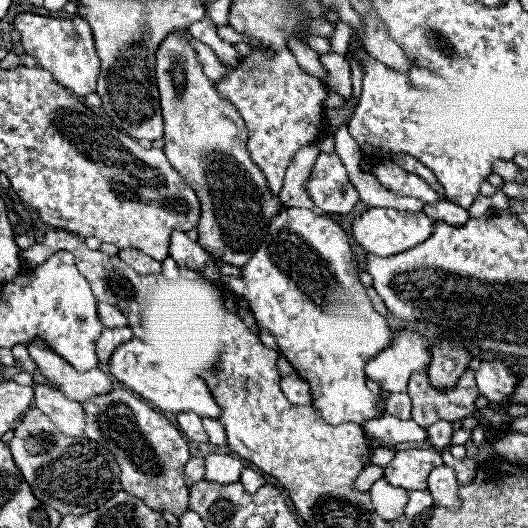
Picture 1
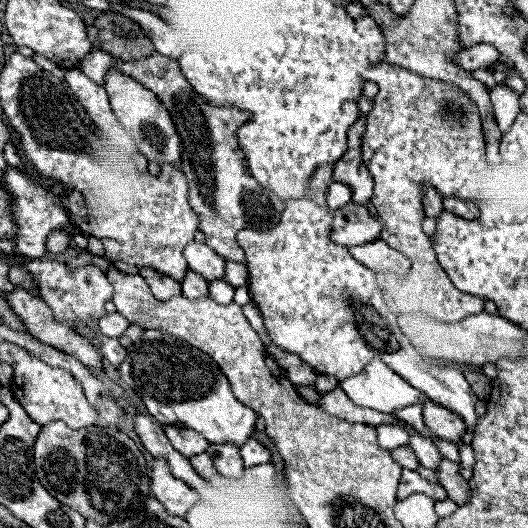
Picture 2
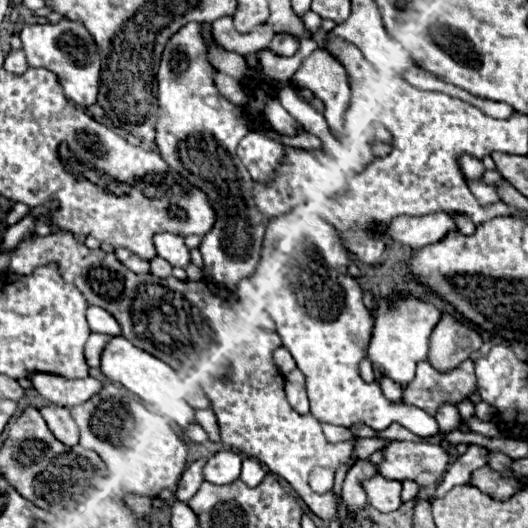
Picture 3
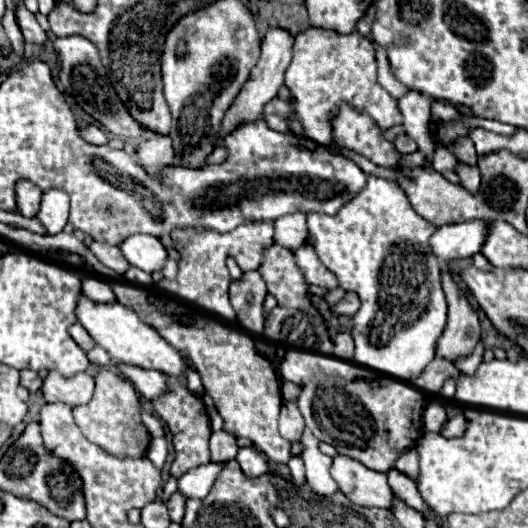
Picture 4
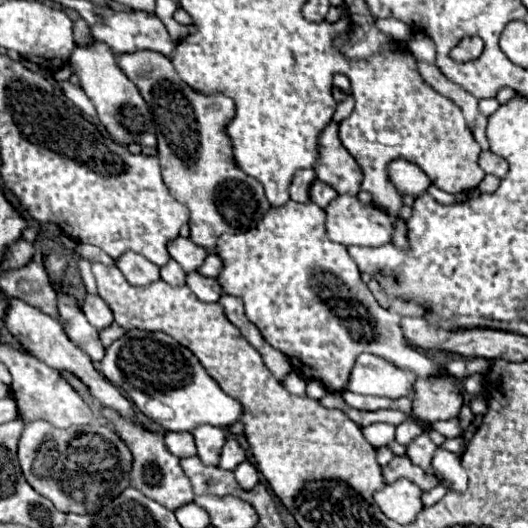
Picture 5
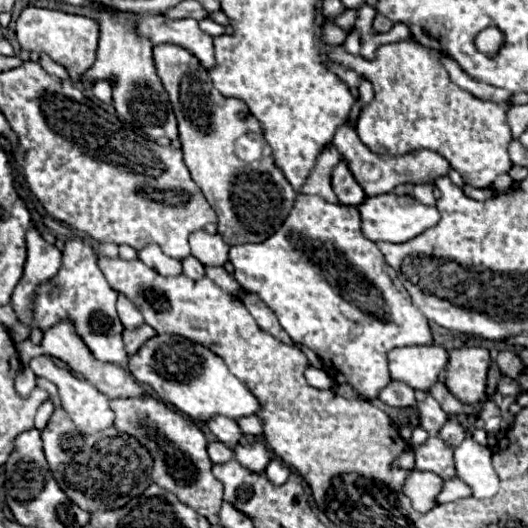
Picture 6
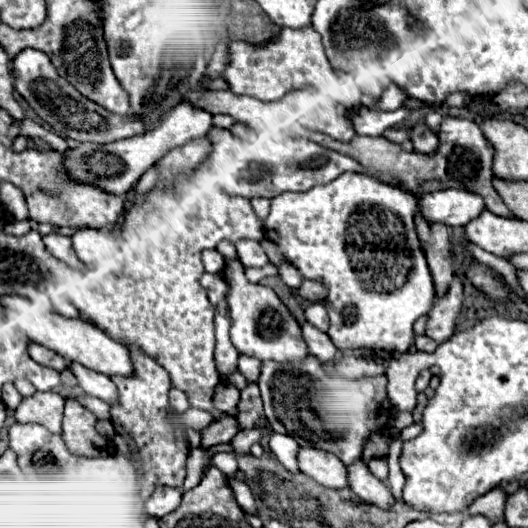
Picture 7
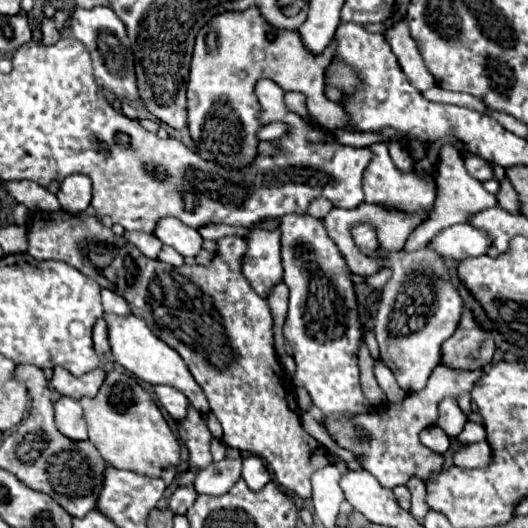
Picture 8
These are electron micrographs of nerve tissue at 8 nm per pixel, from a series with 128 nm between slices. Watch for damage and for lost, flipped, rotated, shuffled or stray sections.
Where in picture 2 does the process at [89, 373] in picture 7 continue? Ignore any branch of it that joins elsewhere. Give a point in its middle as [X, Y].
[226, 457]

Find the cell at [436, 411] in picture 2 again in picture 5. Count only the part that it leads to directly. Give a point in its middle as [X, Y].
[437, 399]

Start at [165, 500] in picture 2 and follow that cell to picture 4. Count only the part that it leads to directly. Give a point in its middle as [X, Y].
[112, 419]

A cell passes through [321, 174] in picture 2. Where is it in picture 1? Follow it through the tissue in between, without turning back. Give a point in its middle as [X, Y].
[294, 194]

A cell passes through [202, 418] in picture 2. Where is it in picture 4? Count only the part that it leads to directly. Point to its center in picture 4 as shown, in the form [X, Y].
[122, 332]

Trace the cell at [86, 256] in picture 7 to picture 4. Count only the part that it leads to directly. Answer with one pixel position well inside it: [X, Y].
[142, 251]

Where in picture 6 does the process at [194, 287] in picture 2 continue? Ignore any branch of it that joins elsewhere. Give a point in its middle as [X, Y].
[192, 268]

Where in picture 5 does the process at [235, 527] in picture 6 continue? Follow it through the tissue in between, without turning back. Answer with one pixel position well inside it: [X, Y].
[228, 515]

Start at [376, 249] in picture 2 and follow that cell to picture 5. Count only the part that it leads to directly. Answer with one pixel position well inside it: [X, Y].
[490, 262]

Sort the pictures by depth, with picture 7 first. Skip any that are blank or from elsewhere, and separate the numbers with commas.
7, 4, 8, 3, 1, 6, 5, 2

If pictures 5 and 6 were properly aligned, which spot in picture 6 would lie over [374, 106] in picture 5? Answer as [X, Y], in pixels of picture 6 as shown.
[400, 101]

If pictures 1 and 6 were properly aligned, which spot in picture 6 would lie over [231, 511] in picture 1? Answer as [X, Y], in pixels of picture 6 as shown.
[255, 504]

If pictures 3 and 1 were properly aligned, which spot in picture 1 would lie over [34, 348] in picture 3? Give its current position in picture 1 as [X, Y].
[37, 343]

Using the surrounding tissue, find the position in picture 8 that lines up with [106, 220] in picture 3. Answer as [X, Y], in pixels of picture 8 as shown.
[128, 208]

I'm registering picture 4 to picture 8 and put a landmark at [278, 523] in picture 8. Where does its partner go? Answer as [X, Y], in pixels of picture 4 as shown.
[276, 516]

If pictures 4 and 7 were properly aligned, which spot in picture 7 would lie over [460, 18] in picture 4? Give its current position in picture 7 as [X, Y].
[406, 3]

